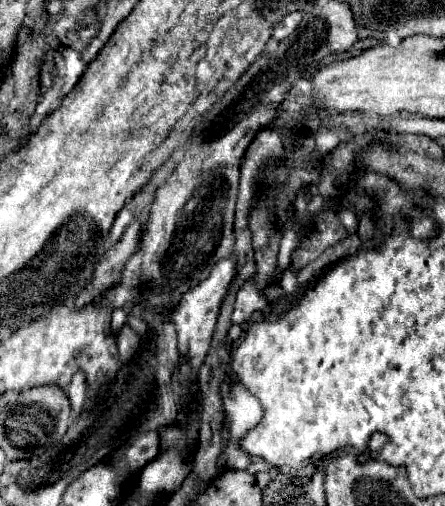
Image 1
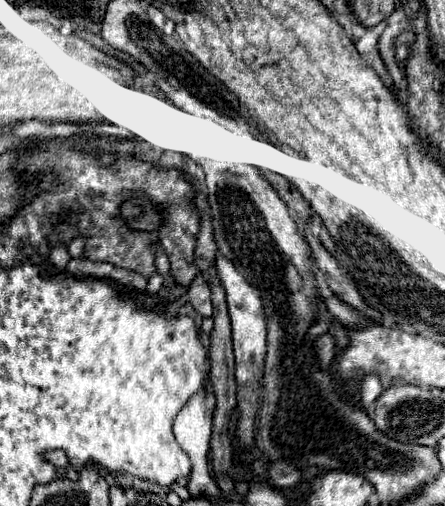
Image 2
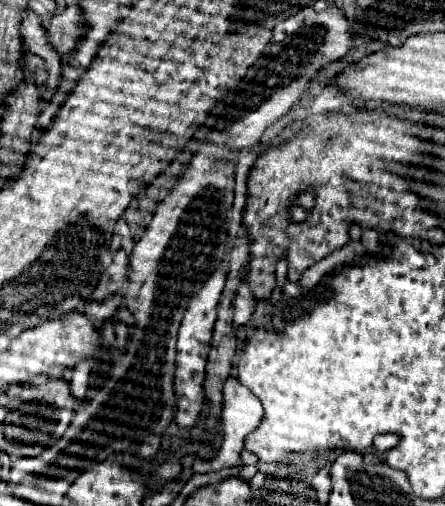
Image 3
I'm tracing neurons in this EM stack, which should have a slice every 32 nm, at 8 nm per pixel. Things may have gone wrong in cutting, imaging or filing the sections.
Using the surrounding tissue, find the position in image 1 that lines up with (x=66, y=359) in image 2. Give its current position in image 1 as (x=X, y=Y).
(x=370, y=341)

